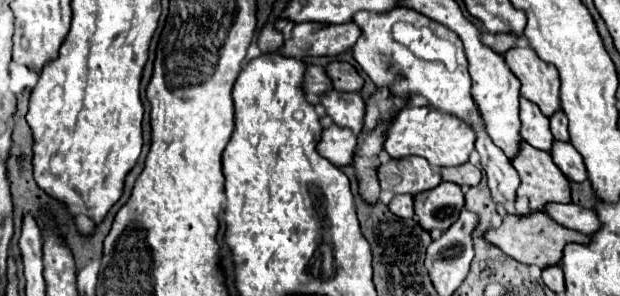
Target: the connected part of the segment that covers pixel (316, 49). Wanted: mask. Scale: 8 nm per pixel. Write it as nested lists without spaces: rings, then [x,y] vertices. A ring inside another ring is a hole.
[[[304,22],[294,26],[292,38],[284,42],[282,52],[294,58],[336,56],[344,50],[350,50],[360,36],[362,30],[354,22],[346,22],[346,24]]]

